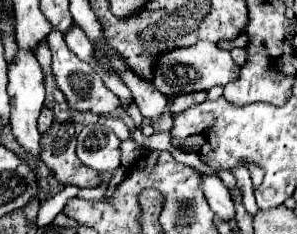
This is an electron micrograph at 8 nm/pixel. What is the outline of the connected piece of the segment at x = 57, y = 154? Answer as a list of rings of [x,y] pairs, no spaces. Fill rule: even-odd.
[[[46,40],[42,44],[38,44],[36,48],[36,58],[42,66],[42,72],[44,72],[44,84],[46,84],[46,100],[44,100],[44,106],[48,106],[52,112],[54,112],[54,122],[50,126],[48,132],[42,134],[40,138],[40,144],[42,144],[42,152],[40,152],[40,158],[42,162],[52,170],[52,174],[56,176],[58,182],[62,184],[76,184],[76,186],[82,186],[82,188],[94,188],[98,186],[98,172],[94,172],[92,168],[86,168],[78,158],[76,158],[76,136],[78,132],[86,126],[86,124],[94,124],[94,122],[102,122],[102,124],[110,124],[112,120],[112,128],[116,132],[116,136],[120,140],[128,140],[130,138],[130,130],[128,126],[124,126],[118,118],[102,118],[102,116],[94,116],[90,112],[74,112],[68,108],[62,92],[58,90],[56,82],[54,82],[54,76],[52,76],[52,68],[50,68],[50,46],[46,44]]]

